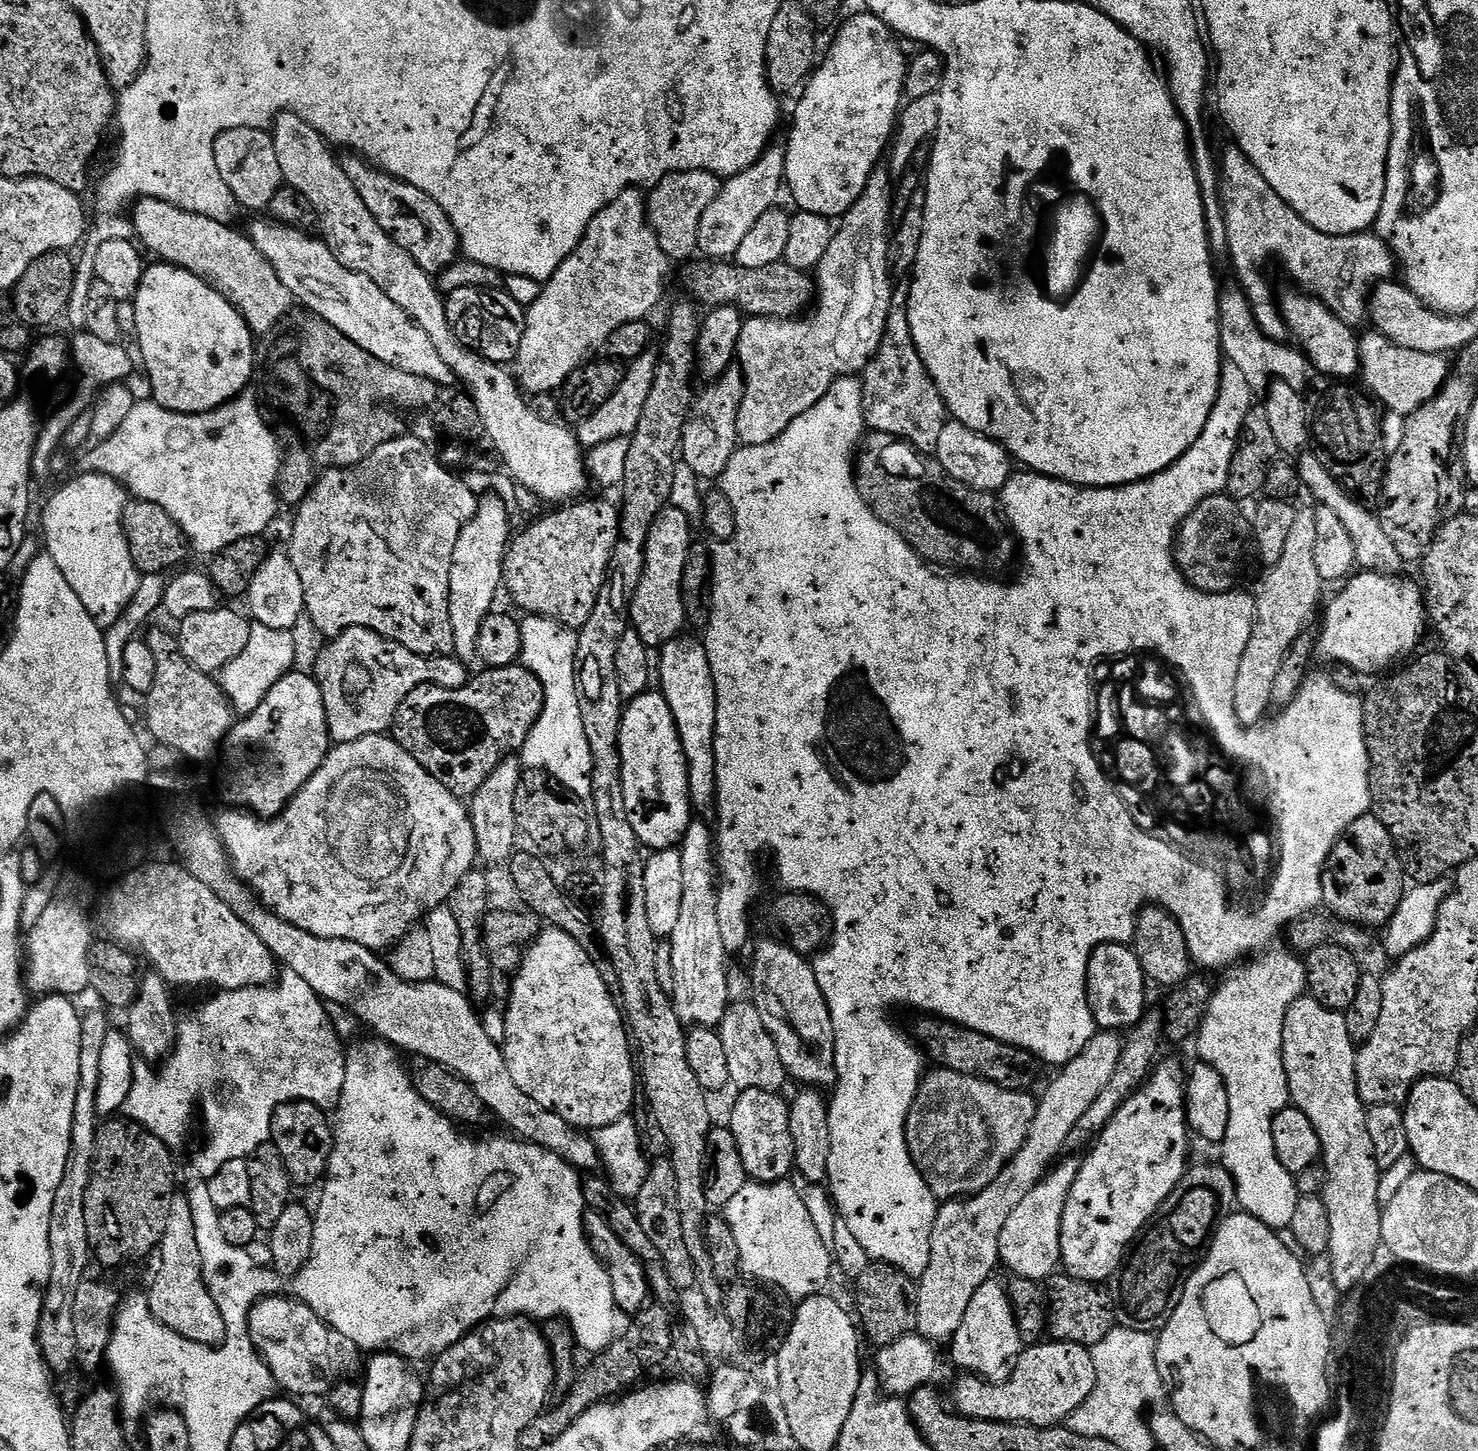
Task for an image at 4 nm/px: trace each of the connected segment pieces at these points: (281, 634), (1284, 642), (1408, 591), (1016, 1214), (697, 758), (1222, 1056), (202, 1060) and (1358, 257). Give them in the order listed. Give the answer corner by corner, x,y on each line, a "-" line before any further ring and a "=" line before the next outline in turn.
258,623
252,624
248,646
240,656
223,668
218,676
218,683
237,715
245,716
256,710
265,700
269,690
293,669
296,658
294,636
291,631
274,630
=
1310,507
1300,508
1291,525
1290,534
1287,535
1286,546
1283,547
1282,556
1276,565
1269,567
1264,573
1264,581
1260,589
1255,589
1256,617
1254,618
1254,630
1250,634
1250,642
1246,642
1246,654
1242,654
1242,662
1238,666
1238,676
1234,678
1234,692
1230,703
1234,706
1234,714
1239,725
1249,726
1261,723
1264,715
1272,705
1274,678
1281,669
1282,662
1288,656
1294,640
1306,632
1308,619
1316,610
1316,603
1320,600
1320,587
1322,581
1318,574
1318,566
1314,566
1315,545
1315,511
=
1370,571
1353,575
1324,612
1324,625
1315,641
1318,656
1333,660
1333,665
1344,665
1361,674
1387,673
1401,663
1399,660
1403,656
1411,657
1411,652
1424,636
1426,605
1421,585
1403,578
1400,574
1384,575
=
1079,1159
1063,1160
1034,1186
1034,1190
1030,1190
1030,1194
1026,1194
1026,1198
1022,1198
1022,1202
1018,1202
1010,1218
1006,1218
1006,1226
1002,1226
1000,1264
1008,1267
1012,1276
1044,1282
1061,1267
1062,1214
1066,1210
1066,1198
1070,1198
1070,1190
1081,1165
=
681,634
664,644
658,655
658,690
674,714
678,726
678,738
688,763
688,789
692,795
692,807
697,817
712,822
716,818
716,691
710,670
710,658
703,639
=
1272,952
1269,956
1260,956
1253,964
1234,969
1221,984
1217,983
1212,993
1212,1001
1208,1004
1208,1013
1197,1032
1197,1037
1201,1039
1201,1050
1208,1052
1202,1056
1203,1063
1218,1070
1218,1074
1224,1079
1226,1094
1230,1094
1230,1121
1226,1138
1220,1143
1222,1166
1236,1181
1239,1207
1273,1230
1287,1229
1291,1225
1294,1206
1298,1206
1301,1198
1299,1190
1296,1189
1296,1176
1288,1172
1282,1162
1278,1162
1272,1133
1274,1118
1290,1104
1286,1070
1280,1053
1282,1030
1290,1006
1294,1006
1294,1002
1305,995
1308,986
1305,961
1299,955
1288,952
=
284,970
279,973
275,982
266,984
262,988
243,988
242,990
230,990
229,992
220,990
215,995
216,997
213,1000
206,1001
197,1010
196,1016
190,1017
189,1020
181,1019
179,1021
179,1032
175,1048
171,1052
171,1056
164,1060
160,1068
162,1069
161,1072
155,1072
157,1069
151,1063
136,1062
134,1064
133,1086
130,1087
130,1094
127,1095
122,1109
123,1115
127,1119
140,1124
146,1130
150,1130
150,1134
157,1136
168,1148
179,1150
184,1144
184,1139
188,1136
188,1127
192,1124
192,1115
196,1112
196,1103
199,1102
204,1088
209,1088
208,1097
204,1100
204,1128
208,1131
208,1141
204,1144
204,1152
200,1152
196,1156
196,1172
200,1175
197,1177
204,1182
208,1181
214,1174
218,1174
218,1170
222,1170
222,1166
226,1166
226,1162
247,1160
263,1144
271,1141
272,1116
280,1105
303,1102
306,1104
317,1104
319,1108
325,1110
336,1109
340,1105
340,1095
342,1094
342,1086
346,1082
346,1066
348,1065
346,1048
340,1045
343,1044
342,1038
337,1034
335,1026
332,1025
325,1001
321,1000
318,994
314,994
314,990
310,990
310,985
304,979
298,978
298,974
=
1229,146
1225,150
1224,157
1219,157
1218,160
1218,173
1220,200
1223,204
1226,238
1229,244
1227,259
1232,260
1232,268
1236,271
1235,283
1248,299
1261,334
1277,342
1287,341
1290,336
1283,314
1280,312
1278,296
1272,293
1272,284
1264,273
1268,260
1277,260
1301,284
1297,285
1305,293
1319,299
1342,322
1351,326
1365,323
1368,320
1370,289
1382,280
1393,279
1398,272
1398,261
1392,255
1388,243
1371,231
1359,232
1353,236
1331,236
1322,234
1322,230
1314,230
1310,222
1303,220
1293,208
1286,206
1286,202
1282,202
1282,198
1278,198
1278,194
1274,194
1274,190
1270,190
1270,182
1266,182
1266,178
1258,174
1258,170
1250,162
1250,158
1246,158
1241,148

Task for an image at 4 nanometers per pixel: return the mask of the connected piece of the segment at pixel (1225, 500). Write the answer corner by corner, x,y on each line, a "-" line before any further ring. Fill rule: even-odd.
1227,494
1211,496
1185,518
1176,534
1176,564
1190,586
1199,592
1220,594
1237,587
1240,559
1244,556
1244,539
1250,536
1250,524
1240,513
1241,505

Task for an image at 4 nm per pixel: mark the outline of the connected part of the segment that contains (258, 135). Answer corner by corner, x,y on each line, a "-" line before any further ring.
235,128
226,130
214,142
214,162
218,162
218,174
222,174
222,182
230,186
230,194
234,194
237,205
243,208
267,209
270,198
285,187
282,166
278,166
278,153
274,151
271,131
262,128

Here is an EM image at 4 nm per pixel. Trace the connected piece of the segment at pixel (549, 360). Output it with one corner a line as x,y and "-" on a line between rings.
639,187
627,188
593,218
576,249
558,266
556,273
541,287
536,301
525,311
522,346
518,346
514,361
516,383
532,396
563,389
566,378
589,359
588,352
603,349
614,330
650,317
664,296
668,267
668,256
662,246
658,246
656,233
648,223
645,193

